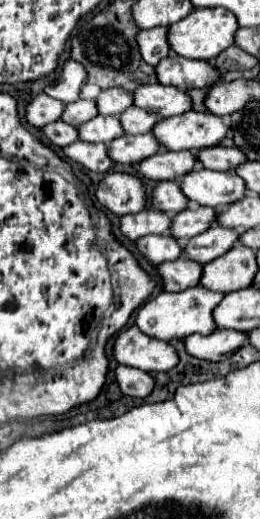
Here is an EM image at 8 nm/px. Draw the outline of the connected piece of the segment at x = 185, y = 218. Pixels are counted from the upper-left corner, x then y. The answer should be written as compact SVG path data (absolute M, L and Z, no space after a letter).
M188 207L172 215L170 233L174 235L174 239L184 243L194 235L204 233L214 221L216 221L216 211L212 207L196 207L196 209Z

